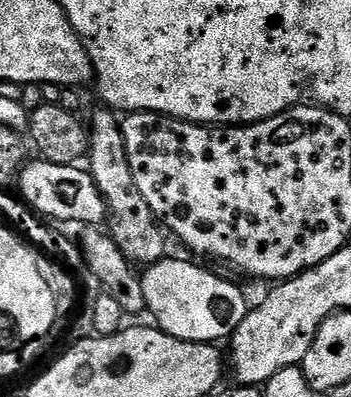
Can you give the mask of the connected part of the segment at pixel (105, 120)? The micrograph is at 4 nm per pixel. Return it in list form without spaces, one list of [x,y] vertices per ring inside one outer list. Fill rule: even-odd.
[[[102,105],[99,111],[88,120],[89,150],[88,170],[96,189],[106,202],[108,216],[108,234],[120,245],[120,253],[130,260],[131,264],[149,265],[167,258],[167,232],[163,224],[152,213],[148,201],[136,189],[136,181],[132,181],[132,165],[128,165],[128,149],[124,149],[124,133],[120,119],[111,108]]]

